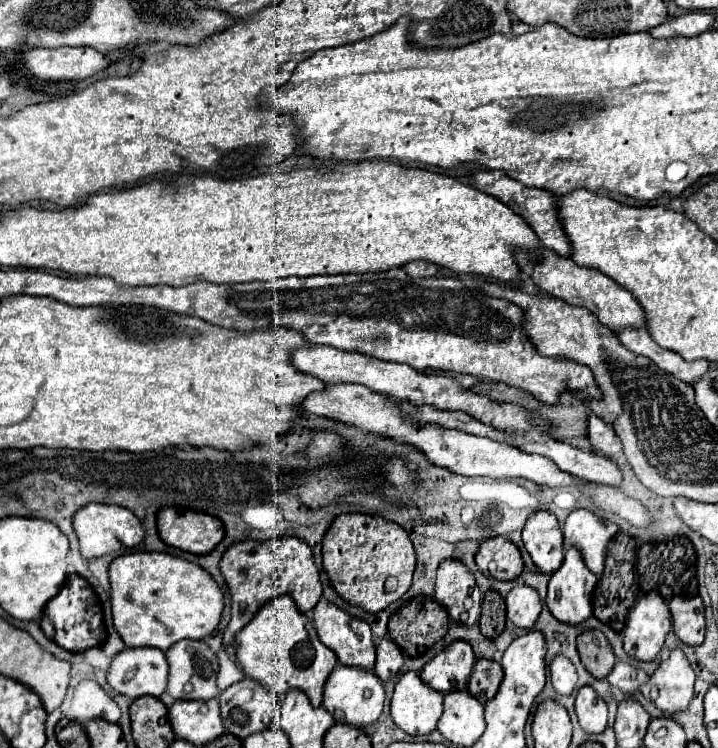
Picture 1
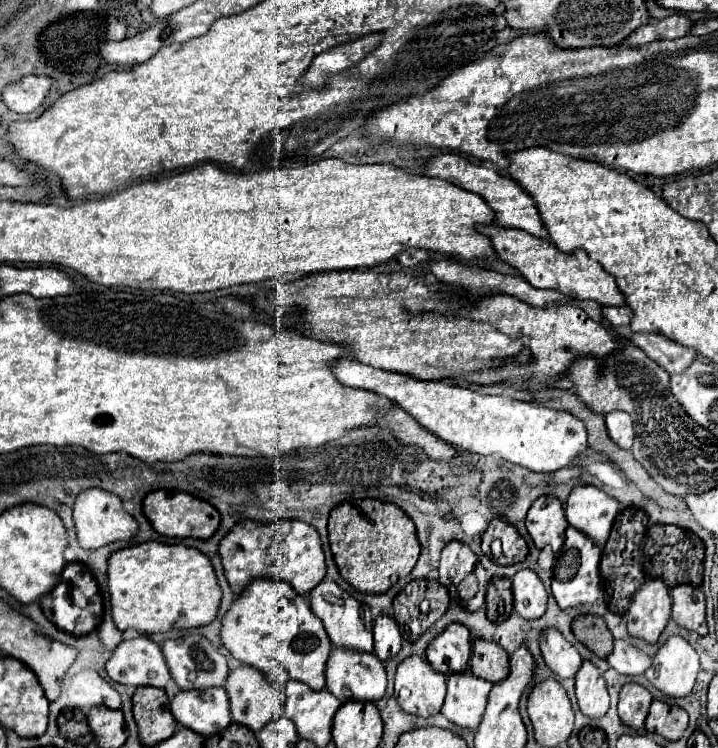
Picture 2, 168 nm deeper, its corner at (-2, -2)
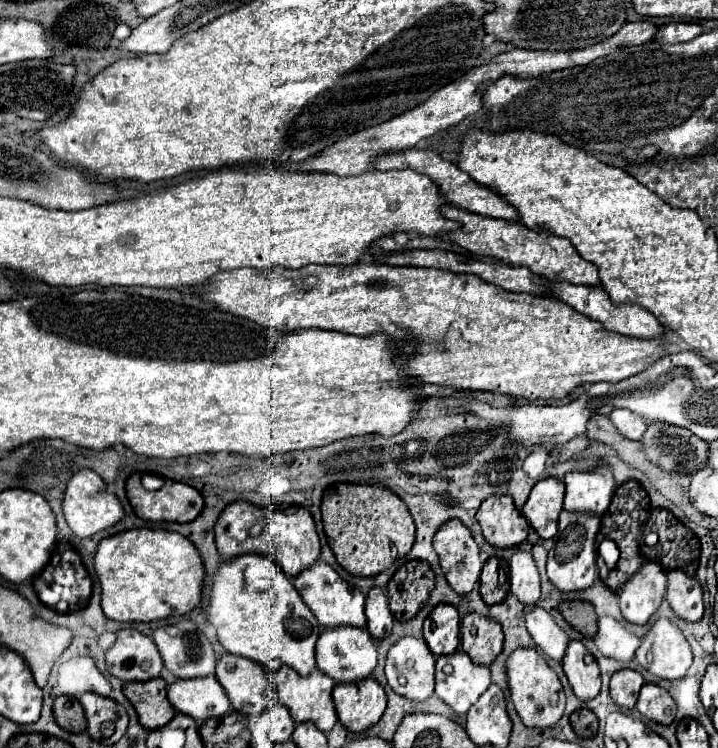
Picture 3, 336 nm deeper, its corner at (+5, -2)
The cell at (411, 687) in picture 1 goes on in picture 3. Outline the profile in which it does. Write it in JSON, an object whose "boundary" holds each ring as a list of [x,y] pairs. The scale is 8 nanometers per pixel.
{"boundary":[[[401,637],[387,653],[385,675],[395,693],[411,701],[429,699],[435,691],[435,655],[423,637]]]}

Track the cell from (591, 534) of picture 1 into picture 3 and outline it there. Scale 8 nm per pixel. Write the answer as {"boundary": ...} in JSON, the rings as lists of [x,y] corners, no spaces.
{"boundary":[[[599,463],[595,471],[569,471],[565,475],[565,509],[569,511],[593,511],[603,515],[611,503],[615,491],[615,479],[605,463]]]}

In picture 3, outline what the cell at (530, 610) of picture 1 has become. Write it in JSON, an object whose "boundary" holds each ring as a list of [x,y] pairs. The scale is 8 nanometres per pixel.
{"boundary":[[[515,551],[509,563],[511,593],[525,605],[535,605],[541,595],[539,571],[529,551]]]}

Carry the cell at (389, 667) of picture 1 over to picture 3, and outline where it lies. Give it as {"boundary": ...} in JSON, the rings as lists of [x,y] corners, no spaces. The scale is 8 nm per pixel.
{"boundary":[[[373,587],[367,593],[365,617],[367,617],[367,629],[375,639],[385,637],[385,633],[389,633],[389,629],[393,627],[393,615],[391,615],[385,591],[381,587]]]}

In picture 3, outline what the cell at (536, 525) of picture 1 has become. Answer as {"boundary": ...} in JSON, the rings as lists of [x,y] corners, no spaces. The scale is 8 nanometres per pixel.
{"boundary":[[[547,477],[535,483],[525,501],[521,513],[529,521],[529,525],[543,539],[551,539],[557,535],[557,517],[563,509],[565,485],[555,477]]]}

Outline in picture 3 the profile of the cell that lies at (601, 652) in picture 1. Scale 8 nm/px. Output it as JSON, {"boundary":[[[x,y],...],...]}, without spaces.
{"boundary":[[[561,601],[559,611],[585,637],[591,637],[597,631],[597,615],[595,615],[595,607],[591,603],[587,603],[587,601]]]}

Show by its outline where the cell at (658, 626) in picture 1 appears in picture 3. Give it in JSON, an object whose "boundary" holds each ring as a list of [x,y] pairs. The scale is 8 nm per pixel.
{"boundary":[[[645,561],[641,569],[621,587],[621,613],[629,623],[645,625],[667,593],[667,575],[655,561]]]}

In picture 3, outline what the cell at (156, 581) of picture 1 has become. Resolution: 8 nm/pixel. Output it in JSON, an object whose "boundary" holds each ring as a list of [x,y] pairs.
{"boundary":[[[141,527],[105,537],[95,553],[95,573],[101,583],[103,613],[109,619],[127,623],[127,621],[157,621],[171,615],[185,615],[191,609],[195,609],[201,599],[205,571],[201,565],[201,557],[197,557],[197,551],[193,549],[193,545],[189,545],[189,541],[183,535],[157,527],[153,529]]]}

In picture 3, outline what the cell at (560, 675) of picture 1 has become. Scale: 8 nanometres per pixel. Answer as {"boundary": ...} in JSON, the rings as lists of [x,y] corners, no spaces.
{"boundary":[[[537,605],[525,613],[525,619],[527,619],[527,631],[535,639],[537,647],[551,659],[561,661],[569,643],[565,631],[553,621],[553,617],[543,607]]]}

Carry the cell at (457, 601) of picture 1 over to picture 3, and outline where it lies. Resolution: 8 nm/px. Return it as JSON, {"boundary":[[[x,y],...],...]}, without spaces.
{"boundary":[[[449,519],[435,533],[433,547],[449,585],[461,595],[469,593],[477,585],[483,567],[471,531],[459,519]]]}

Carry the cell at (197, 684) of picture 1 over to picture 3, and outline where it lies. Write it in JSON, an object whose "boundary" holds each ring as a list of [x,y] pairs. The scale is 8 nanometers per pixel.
{"boundary":[[[183,617],[175,625],[165,625],[153,631],[153,641],[163,657],[165,667],[179,679],[193,679],[193,677],[205,677],[205,675],[215,675],[215,653],[209,643],[209,639],[199,631],[199,627],[189,619]]]}

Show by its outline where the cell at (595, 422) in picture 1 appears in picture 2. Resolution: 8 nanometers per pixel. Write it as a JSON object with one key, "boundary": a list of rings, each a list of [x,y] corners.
{"boundary":[[[612,411],[606,415],[606,431],[610,439],[620,447],[620,449],[630,449],[632,439],[634,439],[634,425],[632,417],[624,411]]]}

